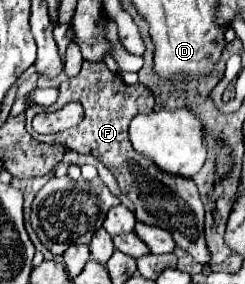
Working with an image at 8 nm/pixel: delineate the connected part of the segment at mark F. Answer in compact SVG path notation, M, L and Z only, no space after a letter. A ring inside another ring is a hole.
M84 63L82 71L60 83L58 87L58 101L50 107L30 107L26 111L26 129L28 133L40 141L40 143L62 143L70 151L94 155L98 161L102 161L112 175L116 177L122 193L134 203L136 219L146 225L156 225L174 237L176 245L190 253L194 261L206 265L210 261L210 251L206 247L204 239L204 207L198 195L198 189L192 179L174 177L168 173L162 173L154 167L150 159L140 155L132 149L128 141L128 125L138 113L150 113L154 109L154 95L148 87L142 83L126 85L120 75L114 75L104 63ZM70 101L78 101L84 107L84 121L56 134L42 135L32 129L30 121L36 113L42 111L56 111L60 105L66 105Z

